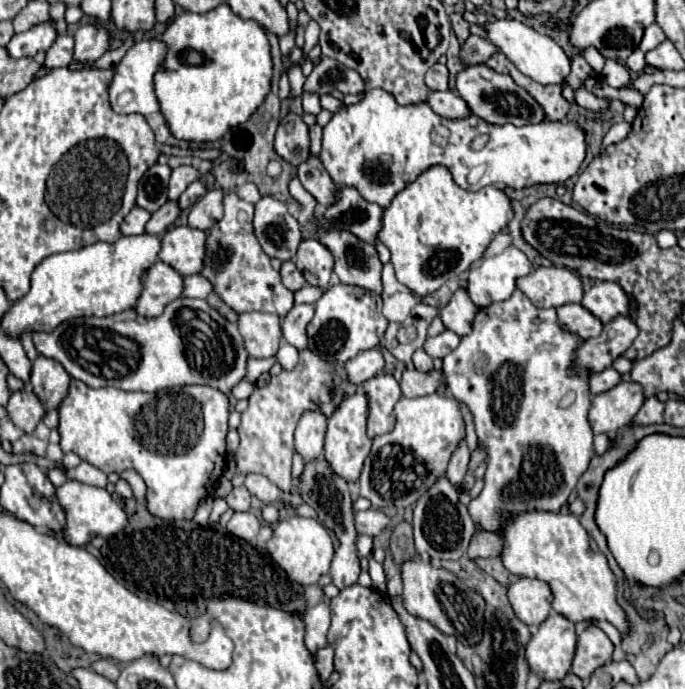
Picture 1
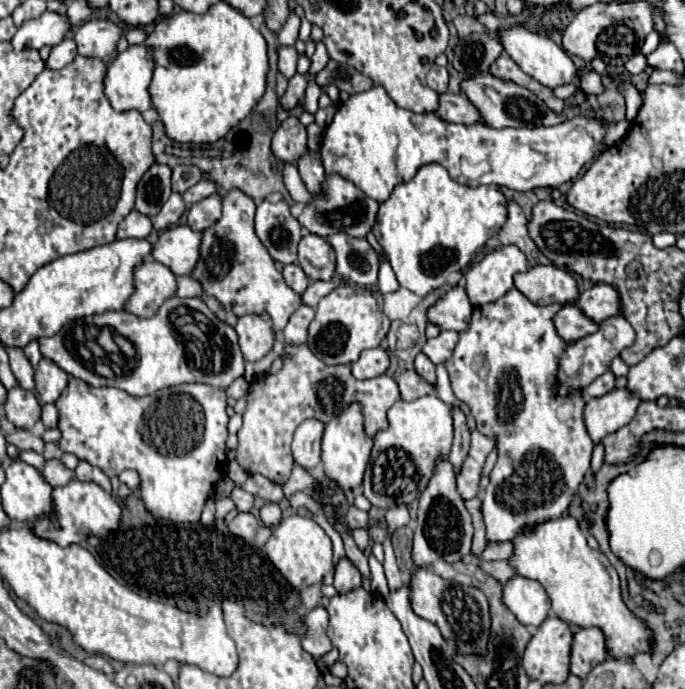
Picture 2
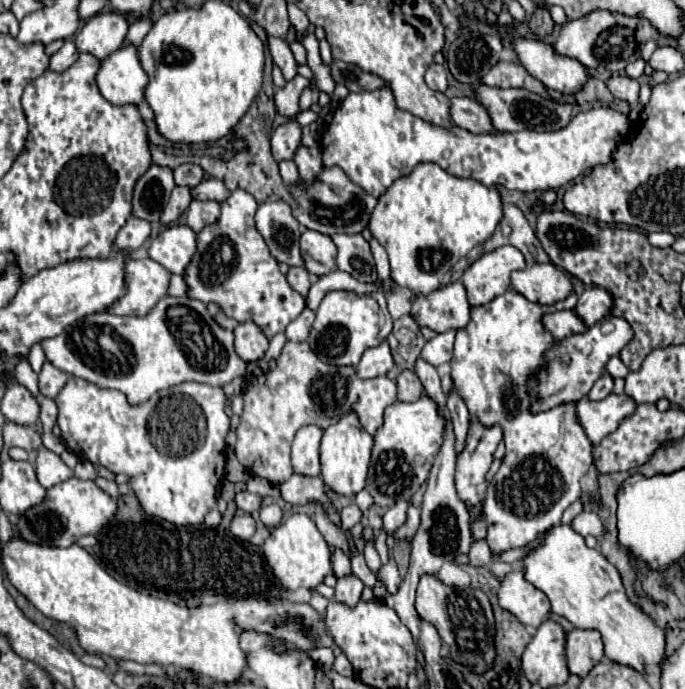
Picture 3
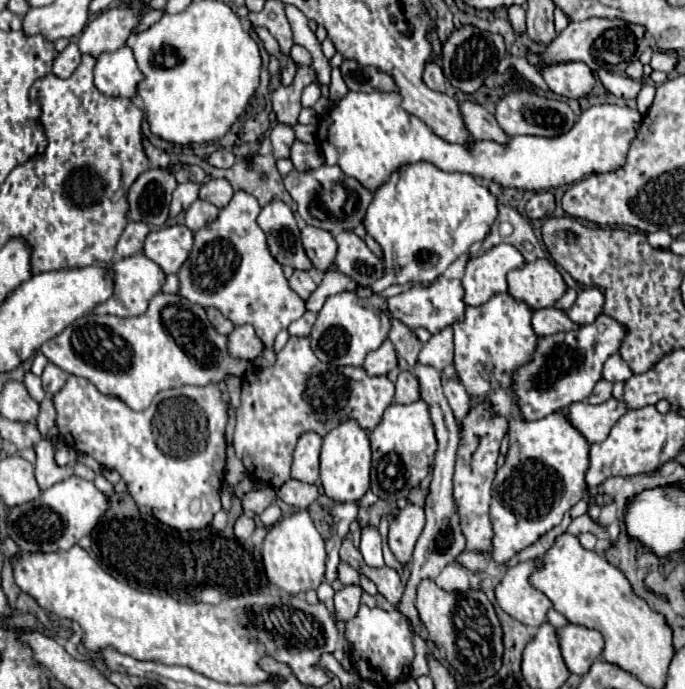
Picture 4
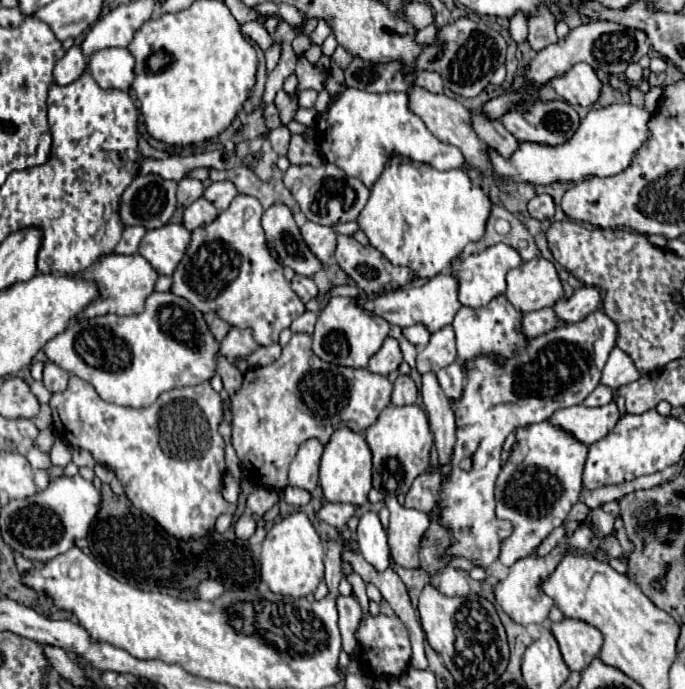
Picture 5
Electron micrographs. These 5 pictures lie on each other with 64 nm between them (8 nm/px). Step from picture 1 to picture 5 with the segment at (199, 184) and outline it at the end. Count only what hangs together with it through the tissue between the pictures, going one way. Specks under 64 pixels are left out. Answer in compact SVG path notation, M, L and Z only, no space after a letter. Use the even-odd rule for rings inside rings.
M212 182L208 184L208 188L204 190L204 198L210 200L220 212L226 210L230 206L230 202L236 198L236 186L232 182Z

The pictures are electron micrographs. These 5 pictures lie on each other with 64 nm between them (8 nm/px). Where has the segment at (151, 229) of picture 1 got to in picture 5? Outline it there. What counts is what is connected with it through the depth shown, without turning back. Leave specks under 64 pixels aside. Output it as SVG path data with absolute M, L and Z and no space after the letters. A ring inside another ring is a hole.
M184 178L180 184L178 184L178 206L188 206L192 204L194 200L198 200L204 192L204 184L196 178Z

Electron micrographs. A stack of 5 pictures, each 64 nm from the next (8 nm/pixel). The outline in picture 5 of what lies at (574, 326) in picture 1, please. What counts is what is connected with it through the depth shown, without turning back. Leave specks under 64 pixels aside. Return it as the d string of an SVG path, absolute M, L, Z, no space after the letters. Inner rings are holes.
M542 308L536 312L526 312L522 314L522 332L528 338L536 338L544 332L550 332L556 326L562 326L564 322L556 320L552 308Z

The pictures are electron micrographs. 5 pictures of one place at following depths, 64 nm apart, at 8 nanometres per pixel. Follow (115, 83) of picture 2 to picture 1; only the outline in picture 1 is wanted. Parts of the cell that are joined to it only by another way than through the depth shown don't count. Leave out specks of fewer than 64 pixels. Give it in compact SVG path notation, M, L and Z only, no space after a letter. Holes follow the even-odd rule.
M150 38L150 40L138 40L126 54L124 58L114 66L114 76L112 82L108 86L110 92L110 104L114 108L114 112L118 114L132 114L138 112L142 116L158 112L158 100L152 88L152 76L154 72L160 68L162 58L164 58L164 42Z

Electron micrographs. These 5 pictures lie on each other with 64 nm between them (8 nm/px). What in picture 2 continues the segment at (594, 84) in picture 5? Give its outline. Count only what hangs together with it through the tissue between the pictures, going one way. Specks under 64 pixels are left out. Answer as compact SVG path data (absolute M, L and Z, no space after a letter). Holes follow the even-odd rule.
M522 26L510 28L510 30L500 30L500 42L504 46L504 50L508 52L508 56L526 72L530 74L534 80L542 82L548 88L558 88L564 84L572 84L578 78L578 66L574 64L574 60L558 46L554 44L548 36L540 36L536 32L530 32Z

